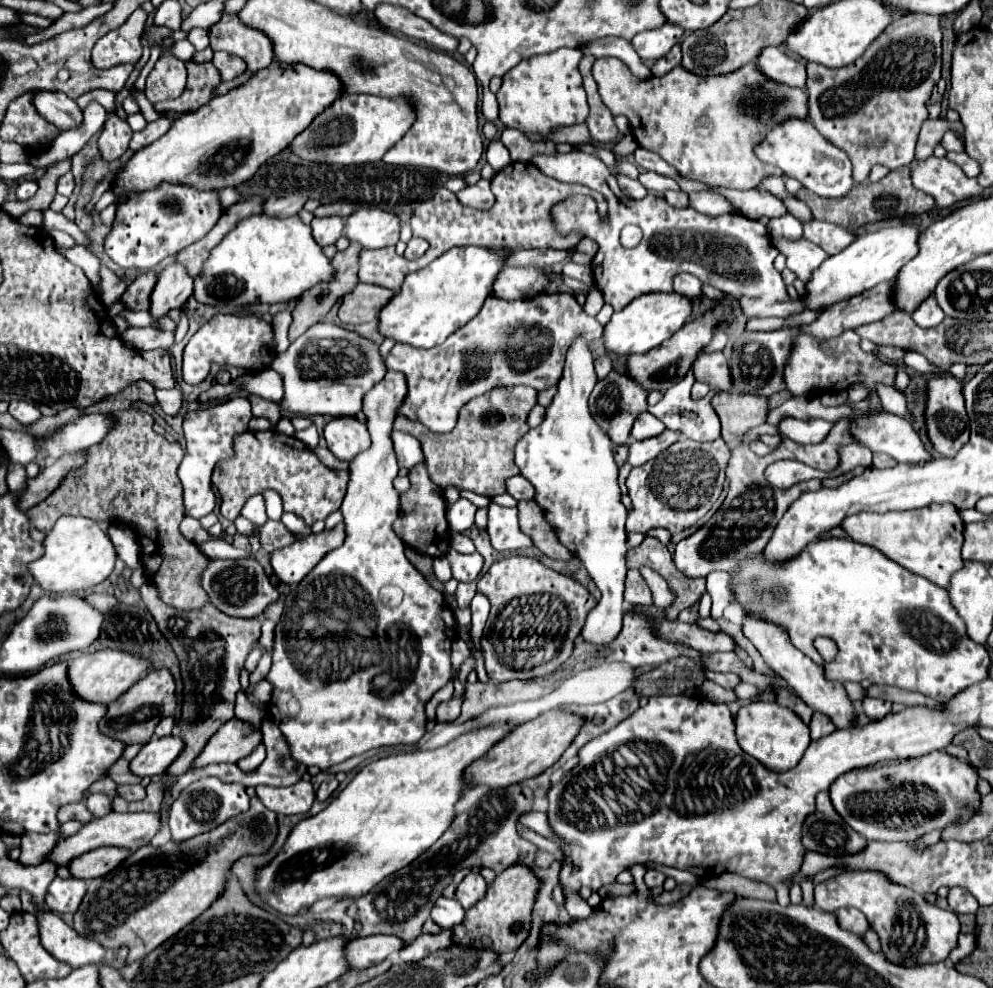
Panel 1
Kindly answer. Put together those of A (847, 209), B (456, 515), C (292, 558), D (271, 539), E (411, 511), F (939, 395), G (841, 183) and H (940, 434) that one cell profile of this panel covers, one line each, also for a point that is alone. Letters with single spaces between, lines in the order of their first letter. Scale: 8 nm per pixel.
A
B
C
D
E
F H
G

